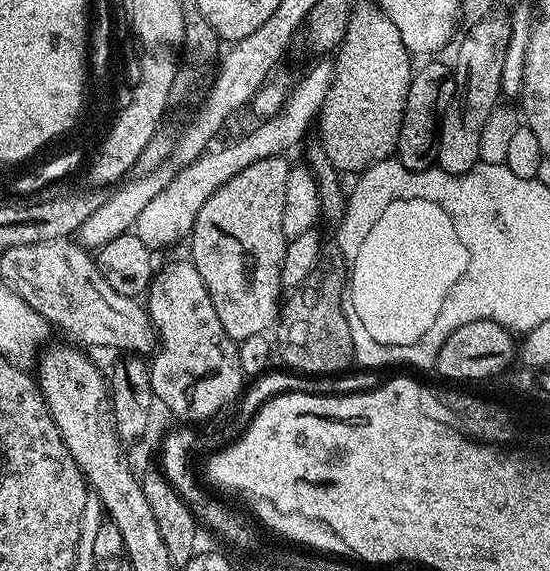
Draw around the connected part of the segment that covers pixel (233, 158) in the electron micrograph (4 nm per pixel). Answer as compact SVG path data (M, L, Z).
M320 56L315 63L295 87L293 85L288 90L287 99L276 114L258 122L258 126L251 133L239 138L235 143L221 149L208 150L197 161L183 166L165 189L141 209L133 233L145 242L147 248L158 251L181 239L186 240L202 205L225 181L231 180L242 169L247 169L249 165L264 160L265 157L286 154L287 150L293 148L304 137L310 125L312 128L318 118L335 76L335 60L332 56Z

